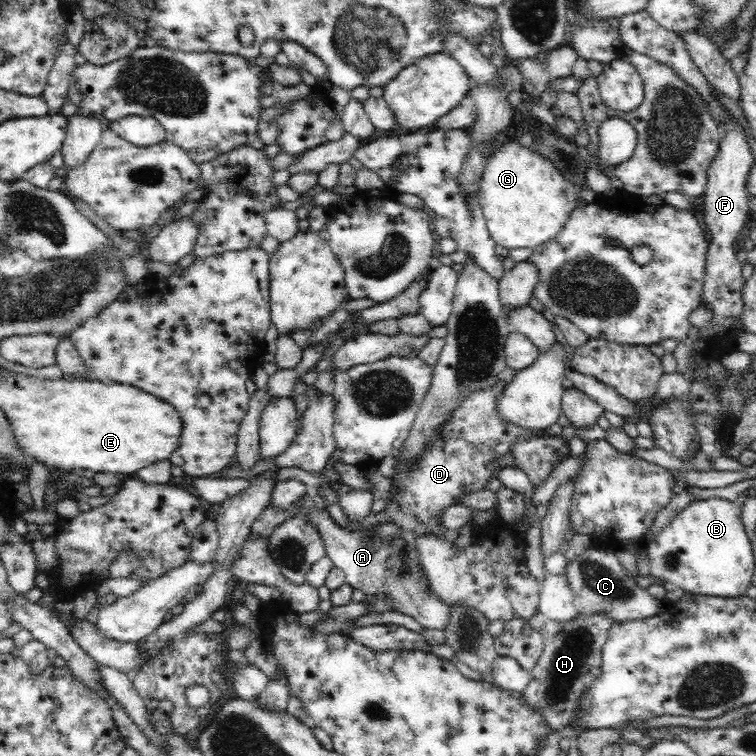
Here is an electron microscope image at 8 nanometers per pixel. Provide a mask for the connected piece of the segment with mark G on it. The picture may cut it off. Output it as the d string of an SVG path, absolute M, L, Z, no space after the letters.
M511 140L494 148L479 181L477 196L490 237L496 245L511 251L522 247L533 249L556 236L562 230L562 226L566 224L570 212L574 210L576 200L583 195L577 187L566 180L550 159L546 159L542 153L538 153L530 147L523 146L519 140Z

